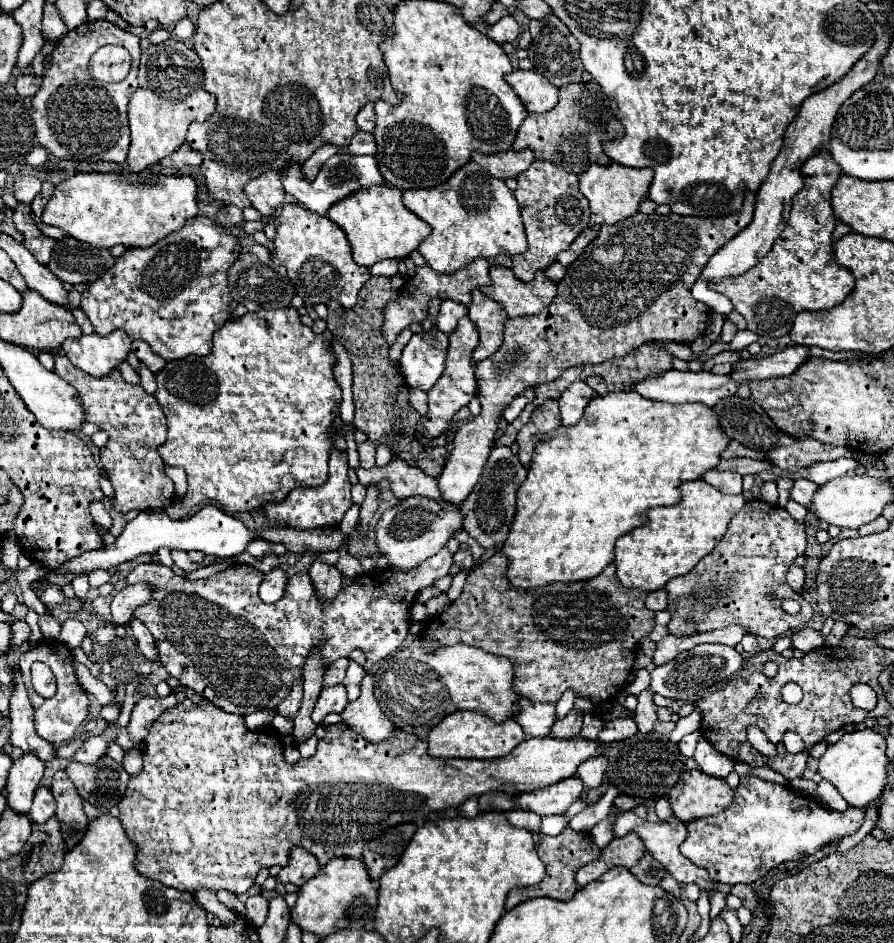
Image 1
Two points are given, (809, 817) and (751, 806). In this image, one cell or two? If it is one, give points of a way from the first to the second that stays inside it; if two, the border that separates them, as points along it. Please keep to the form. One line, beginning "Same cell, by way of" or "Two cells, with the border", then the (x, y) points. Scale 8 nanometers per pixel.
Same cell, by way of (780, 819)

